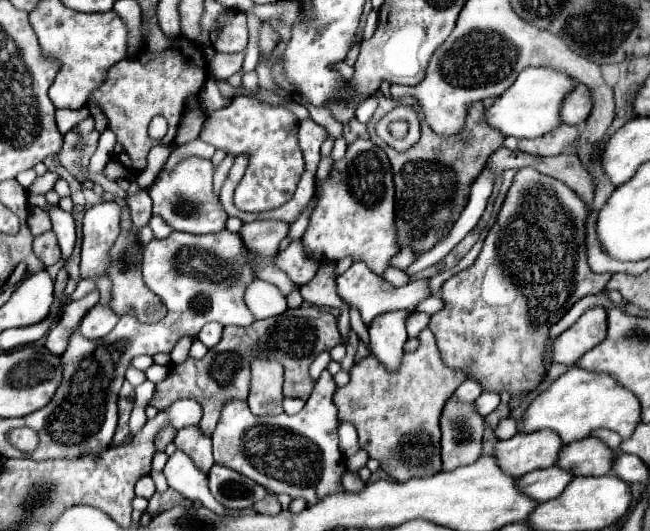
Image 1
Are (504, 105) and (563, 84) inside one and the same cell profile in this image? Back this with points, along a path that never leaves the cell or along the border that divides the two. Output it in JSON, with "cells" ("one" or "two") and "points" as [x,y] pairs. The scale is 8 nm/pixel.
{"cells":"one","points":[[533,97]]}

